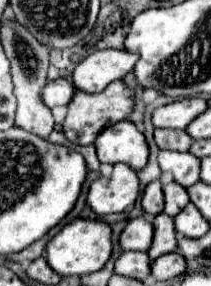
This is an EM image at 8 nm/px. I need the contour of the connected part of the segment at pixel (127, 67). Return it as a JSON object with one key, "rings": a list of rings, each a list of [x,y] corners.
{"rings":[[[97,50],[73,70],[73,88],[89,94],[101,92],[113,80],[121,80],[125,74],[129,74],[135,62],[137,56],[125,50]]]}

